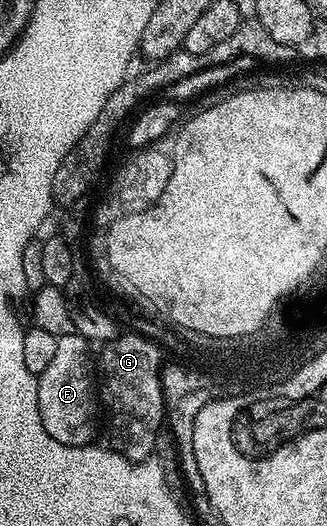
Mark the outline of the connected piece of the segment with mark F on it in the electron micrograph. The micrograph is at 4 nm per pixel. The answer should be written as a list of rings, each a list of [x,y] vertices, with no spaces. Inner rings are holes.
[[[61,332],[53,361],[38,374],[38,411],[46,435],[63,445],[93,444],[96,433],[96,393],[92,390],[92,373],[88,370],[90,343],[81,333]]]

